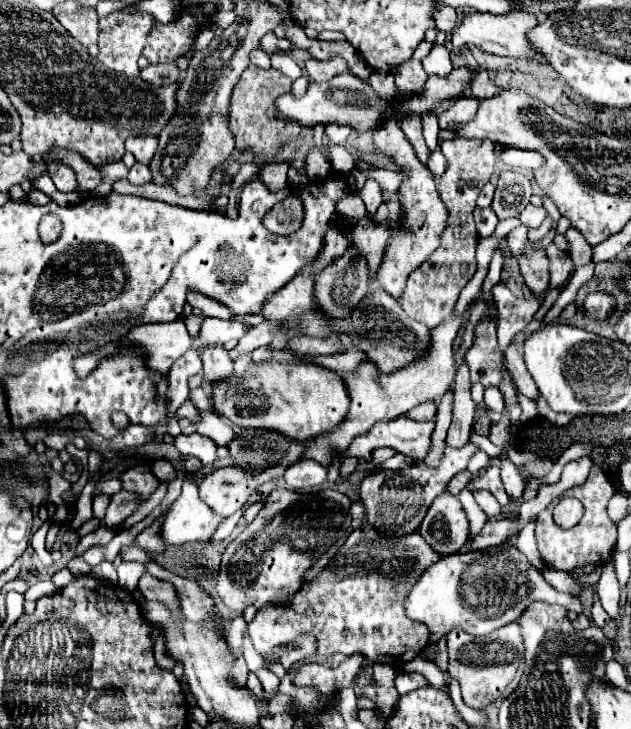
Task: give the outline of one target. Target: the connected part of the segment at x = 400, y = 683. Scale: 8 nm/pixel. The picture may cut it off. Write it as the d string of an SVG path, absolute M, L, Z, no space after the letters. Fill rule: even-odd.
M399 674L397 678L395 678L395 688L397 688L397 692L403 696L403 694L407 694L407 692L413 692L413 690L417 690L417 688L423 688L423 686L429 686L429 682L427 682L427 678L425 676L421 676L421 674Z

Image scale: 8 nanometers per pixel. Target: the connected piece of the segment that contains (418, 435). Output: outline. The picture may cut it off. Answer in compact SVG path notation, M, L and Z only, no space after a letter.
M397 418L389 424L377 424L365 438L355 438L353 446L349 446L349 454L357 454L359 458L367 458L375 448L395 448L401 454L411 456L413 460L423 460L429 452L431 434L435 430L435 420L431 422L415 422L409 418Z

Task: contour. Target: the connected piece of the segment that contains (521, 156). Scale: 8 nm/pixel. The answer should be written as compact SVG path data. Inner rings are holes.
M519 148L499 152L499 158L503 160L503 164L507 168L521 170L521 172L533 172L533 170L541 168L543 160L545 160L539 152L527 152L527 150L519 150Z

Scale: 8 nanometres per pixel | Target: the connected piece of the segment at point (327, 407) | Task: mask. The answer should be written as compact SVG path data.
M269 360L249 364L243 376L233 374L227 380L215 382L209 388L209 396L215 412L229 418L233 424L275 430L301 442L315 438L323 430L333 430L333 426L345 418L345 410L349 408L349 396L341 386L341 378L337 378L333 370L305 362L281 364Z

